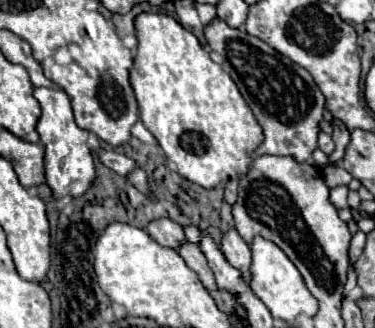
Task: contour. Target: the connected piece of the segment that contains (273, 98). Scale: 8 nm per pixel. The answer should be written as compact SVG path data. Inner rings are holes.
M218 16L204 26L204 38L212 50L224 54L226 60L222 68L232 76L264 130L264 142L256 148L256 154L290 156L298 164L308 162L316 148L324 114L324 96L318 92L312 76L302 66L270 48L264 40L250 36L244 28L230 28Z

